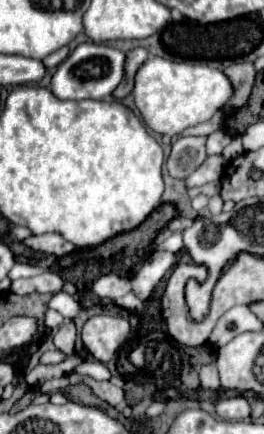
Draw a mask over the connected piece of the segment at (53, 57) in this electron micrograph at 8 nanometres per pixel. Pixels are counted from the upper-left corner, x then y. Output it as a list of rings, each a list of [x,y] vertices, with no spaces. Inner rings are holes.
[[[62,47],[62,49],[54,51],[54,53],[50,53],[48,57],[44,57],[44,65],[46,65],[48,69],[54,69],[54,67],[58,67],[66,57],[68,57],[68,47]]]

